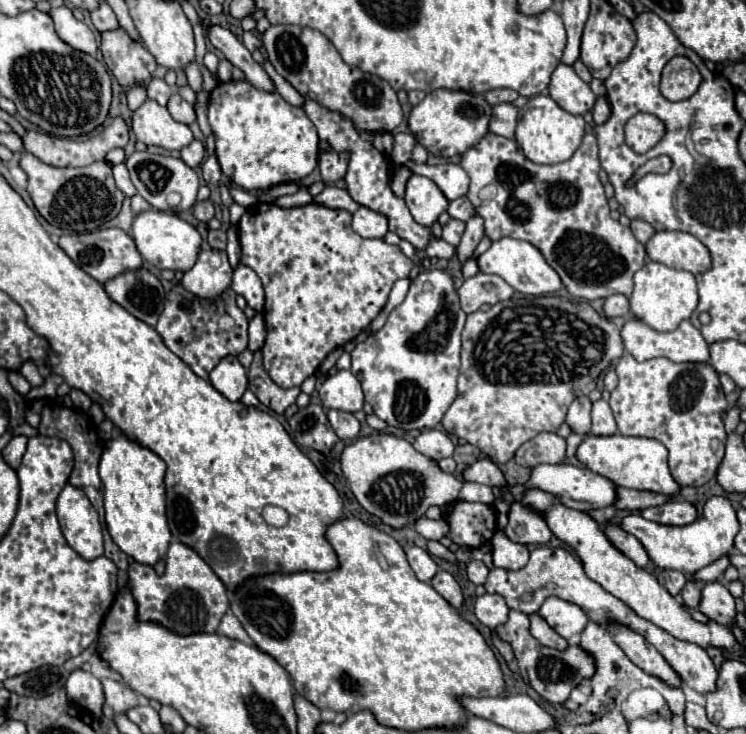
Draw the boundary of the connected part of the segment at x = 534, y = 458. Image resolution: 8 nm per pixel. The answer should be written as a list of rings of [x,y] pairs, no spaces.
[[[542,432],[518,448],[514,462],[524,468],[534,468],[538,464],[560,464],[564,462],[564,454],[566,440],[558,434]]]

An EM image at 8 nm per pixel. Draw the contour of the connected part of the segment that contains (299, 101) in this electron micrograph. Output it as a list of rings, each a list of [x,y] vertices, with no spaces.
[[[266,62],[264,64],[264,70],[268,72],[268,76],[274,80],[274,84],[276,84],[276,92],[288,102],[288,104],[292,104],[292,106],[298,106],[298,108],[302,108],[304,106],[304,96],[300,94],[300,92],[296,92],[280,74],[276,74],[276,70]]]

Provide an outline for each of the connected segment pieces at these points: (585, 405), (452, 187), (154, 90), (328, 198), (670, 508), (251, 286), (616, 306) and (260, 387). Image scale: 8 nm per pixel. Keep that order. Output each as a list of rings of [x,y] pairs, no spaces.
[[[586,396],[576,398],[566,414],[566,424],[576,434],[590,434],[590,406],[592,402]]]
[[[408,160],[406,168],[412,174],[422,174],[422,176],[434,180],[438,184],[438,188],[442,190],[442,194],[448,200],[456,200],[456,198],[460,198],[460,196],[464,196],[468,192],[470,178],[462,170],[460,164],[438,164],[438,166],[430,166],[430,164],[416,164],[414,160]]]
[[[152,78],[148,84],[146,84],[146,90],[148,90],[148,98],[156,100],[160,106],[166,106],[168,104],[168,98],[174,94],[174,88],[170,88],[164,80],[160,78]]]
[[[326,186],[318,196],[316,196],[316,204],[324,204],[328,208],[342,208],[348,212],[354,212],[360,208],[360,204],[356,204],[352,200],[352,196],[348,194],[346,188],[336,188],[336,186]]]
[[[670,500],[662,506],[646,508],[640,514],[648,520],[658,522],[658,524],[672,524],[672,526],[684,526],[684,524],[690,524],[698,518],[696,506],[686,500]]]
[[[240,264],[234,270],[232,290],[236,294],[244,296],[246,302],[248,302],[248,306],[254,308],[256,312],[264,310],[264,288],[262,288],[262,282],[260,282],[260,278],[256,276],[256,272],[252,268]]]
[[[612,294],[606,298],[606,302],[604,302],[604,316],[606,318],[616,318],[616,316],[622,316],[624,312],[626,312],[626,316],[630,312],[630,302],[624,294]]]
[[[260,350],[254,352],[254,360],[248,370],[248,388],[264,406],[268,406],[276,414],[284,414],[284,410],[294,404],[296,396],[300,394],[300,388],[280,388],[272,382],[272,378],[264,372]]]

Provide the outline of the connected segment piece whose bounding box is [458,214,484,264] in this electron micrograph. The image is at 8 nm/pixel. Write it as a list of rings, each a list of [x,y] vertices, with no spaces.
[[[474,214],[468,222],[466,222],[466,230],[464,230],[464,236],[462,236],[462,240],[460,240],[460,244],[458,244],[458,260],[464,264],[470,256],[472,256],[472,252],[474,252],[474,248],[478,246],[478,242],[482,240],[482,236],[484,236],[484,220],[478,216],[478,214]]]

